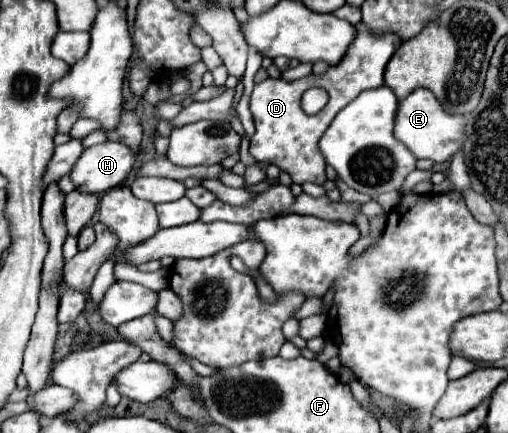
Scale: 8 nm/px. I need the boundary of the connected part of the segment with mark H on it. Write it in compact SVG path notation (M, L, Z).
M103 142L87 148L71 170L71 180L81 192L105 192L119 186L135 168L137 152L123 142Z

